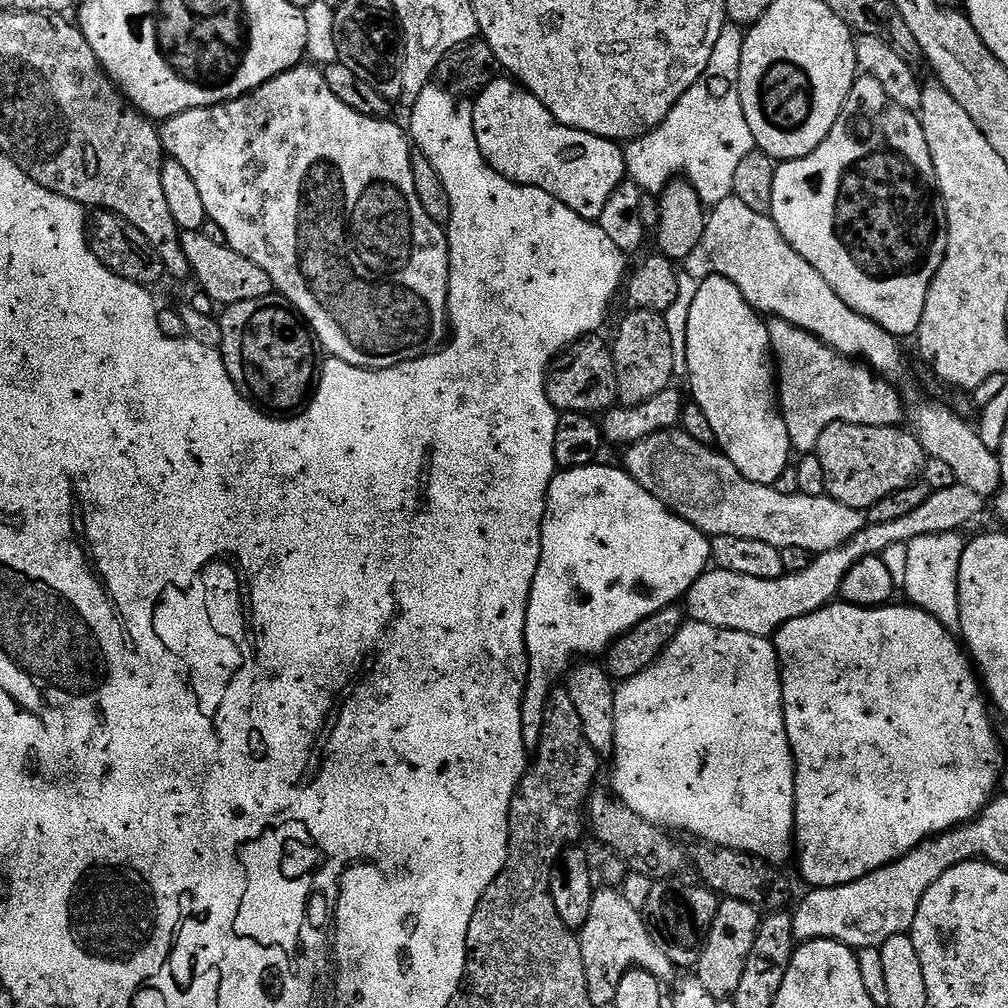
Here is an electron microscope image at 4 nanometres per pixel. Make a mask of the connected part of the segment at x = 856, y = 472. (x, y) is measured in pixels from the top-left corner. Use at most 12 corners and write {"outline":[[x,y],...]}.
{"outline":[[826,426],[826,493],[867,510],[924,474],[903,427]]}

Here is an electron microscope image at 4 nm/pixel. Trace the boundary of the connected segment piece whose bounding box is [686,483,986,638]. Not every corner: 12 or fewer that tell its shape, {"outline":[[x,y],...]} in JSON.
{"outline":[[955,484],[776,580],[713,567],[689,621],[775,637],[839,597],[862,558],[964,530],[985,497]]}

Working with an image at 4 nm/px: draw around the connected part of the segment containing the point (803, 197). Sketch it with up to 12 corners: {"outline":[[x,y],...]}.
{"outline":[[873,76],[770,213],[834,294],[915,337],[948,223],[920,117]]}

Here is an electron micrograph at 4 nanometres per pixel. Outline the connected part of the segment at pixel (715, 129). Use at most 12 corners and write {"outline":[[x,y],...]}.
{"outline":[[725,24],[702,78],[624,148],[659,194],[706,206],[756,148],[738,94],[744,33]]}

